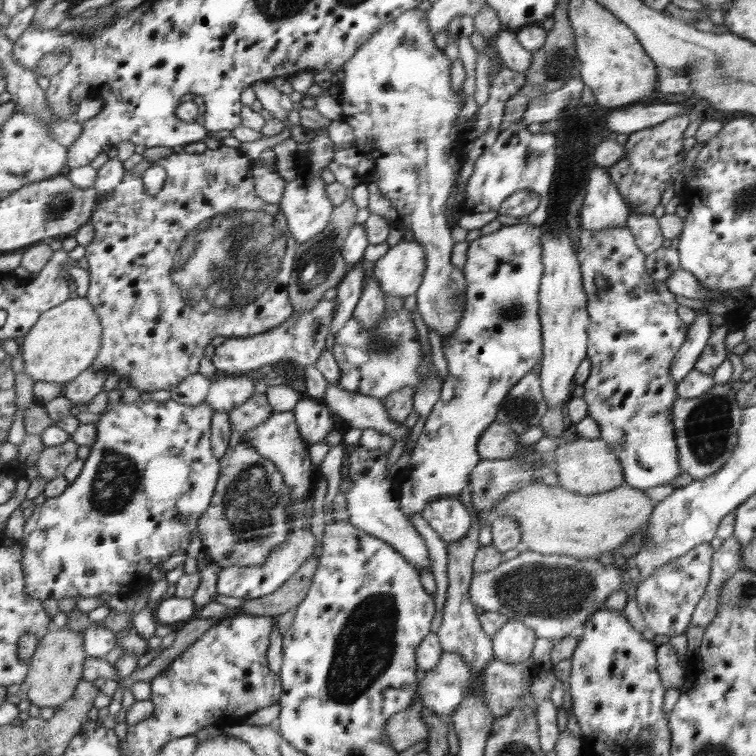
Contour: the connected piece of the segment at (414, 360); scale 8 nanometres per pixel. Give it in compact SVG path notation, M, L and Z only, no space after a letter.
M402 308L396 313L382 315L382 321L370 329L362 329L353 317L336 333L334 347L331 350L341 370L338 387L350 393L364 394L384 401L385 396L410 386L412 394L416 394L423 383L416 368L422 361L422 347L412 312Z

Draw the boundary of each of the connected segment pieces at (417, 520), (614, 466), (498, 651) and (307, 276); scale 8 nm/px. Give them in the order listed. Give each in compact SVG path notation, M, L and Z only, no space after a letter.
M420 513L414 514L414 518L410 518L410 523L420 536L424 539L427 546L428 558L431 562L431 572L435 578L437 589L434 598L437 601L437 609L443 611L444 603L447 599L448 577L447 577L447 543L444 542L437 532L426 523Z
M579 437L576 441L563 443L555 450L557 485L578 494L603 493L625 484L624 469L620 459L605 440Z
M508 621L493 636L493 656L504 662L522 662L531 657L536 632L520 621Z
M349 194L342 204L334 207L334 214L331 214L329 223L322 232L297 247L291 271L292 280L289 282L289 300L298 316L300 314L304 316L306 312L312 310L323 300L324 293L330 288L337 287L344 276L352 270L353 266L346 263L342 257L344 242L350 229L356 224L356 215L359 211L351 197Z

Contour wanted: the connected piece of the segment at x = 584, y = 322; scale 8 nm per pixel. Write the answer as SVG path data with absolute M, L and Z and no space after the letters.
M542 234L542 265L544 274L540 282L540 322L542 337L542 360L540 364L540 381L543 397L549 408L560 405L570 394L572 378L587 357L587 328L589 319L587 296L584 280L581 278L581 264L572 240L568 235Z

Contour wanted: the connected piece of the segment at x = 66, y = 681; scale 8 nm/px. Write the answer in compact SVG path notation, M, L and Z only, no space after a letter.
M53 626L41 640L37 653L30 663L32 669L26 680L29 686L26 698L37 706L57 710L76 694L78 686L85 680L85 662L89 657L85 649L84 633L72 630L69 626L63 629Z

